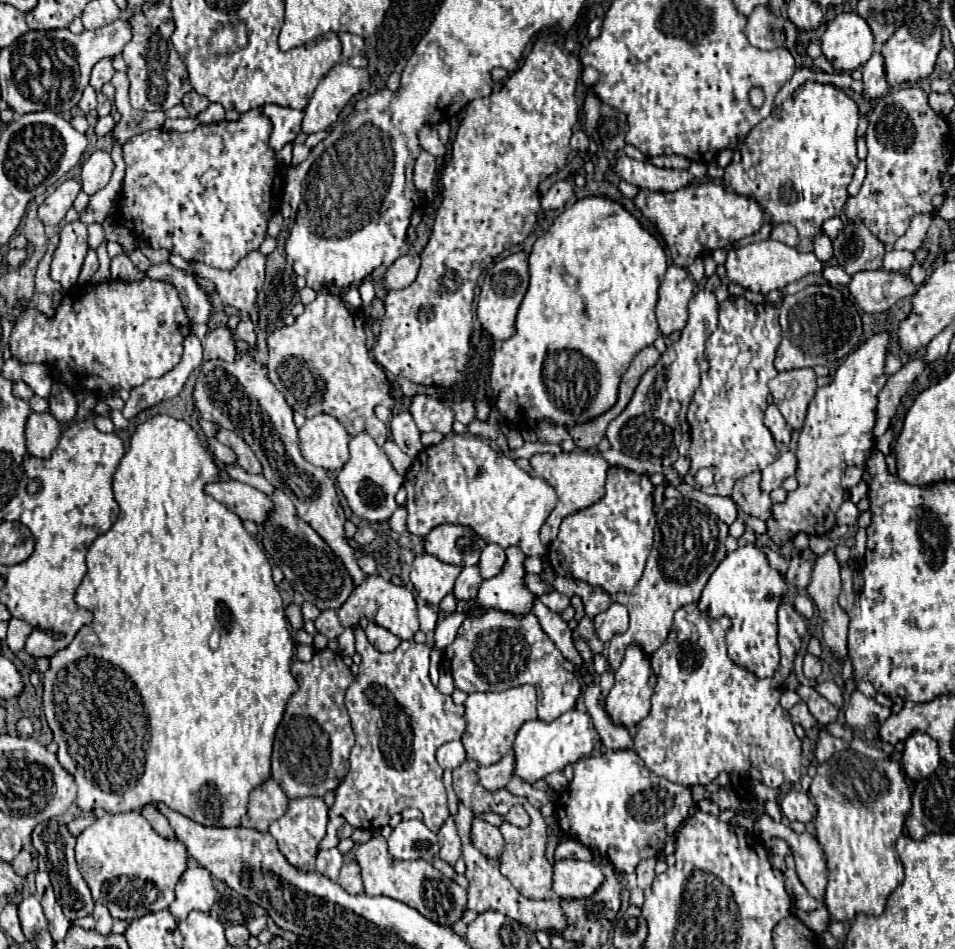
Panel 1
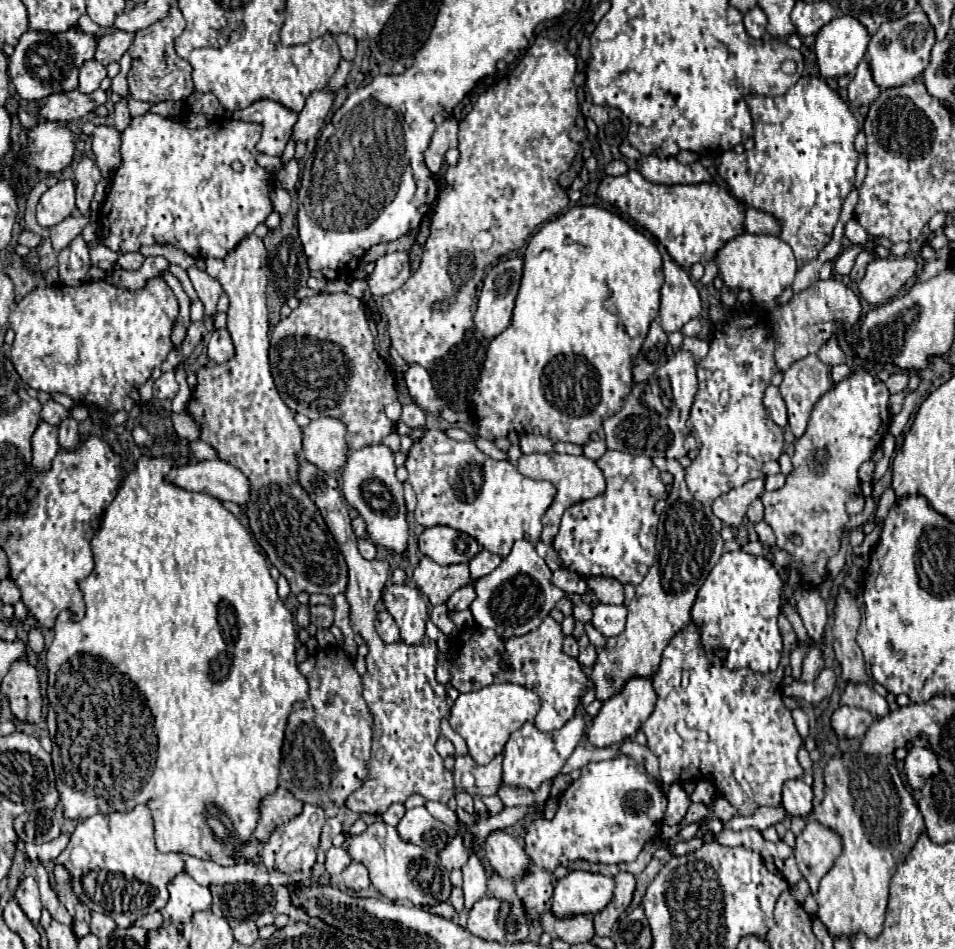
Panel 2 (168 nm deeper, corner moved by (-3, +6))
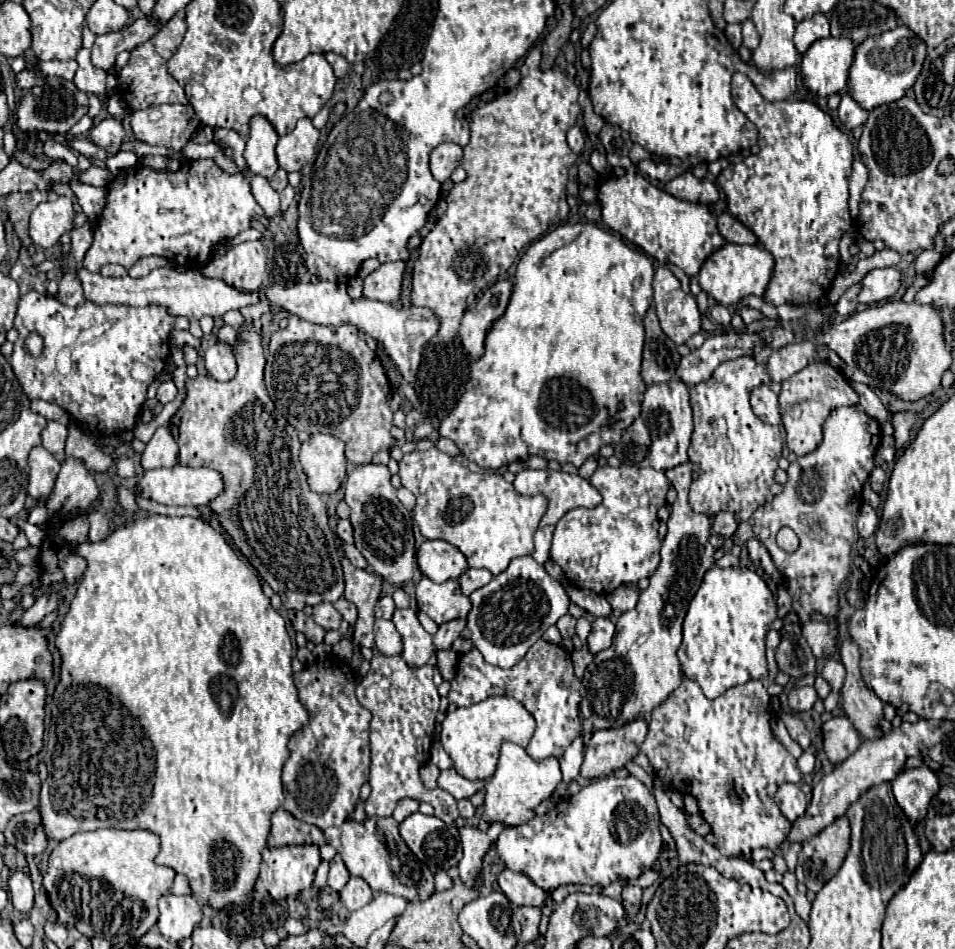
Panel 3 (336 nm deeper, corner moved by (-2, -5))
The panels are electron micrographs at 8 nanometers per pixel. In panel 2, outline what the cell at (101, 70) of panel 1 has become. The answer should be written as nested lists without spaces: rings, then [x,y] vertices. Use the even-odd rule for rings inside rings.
[[[86,14],[78,20],[78,28],[82,32],[90,32],[96,36],[96,60],[102,62],[104,66],[108,66],[110,62],[118,62],[134,40],[134,32],[120,32],[118,28],[102,28],[94,24]]]

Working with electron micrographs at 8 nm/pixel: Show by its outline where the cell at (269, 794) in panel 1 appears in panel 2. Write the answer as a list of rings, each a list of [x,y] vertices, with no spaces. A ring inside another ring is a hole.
[[[278,788],[274,794],[266,796],[260,806],[260,820],[258,828],[254,832],[254,838],[266,842],[268,836],[284,822],[292,820],[292,816],[298,816],[302,812],[302,802],[296,800],[286,788]]]

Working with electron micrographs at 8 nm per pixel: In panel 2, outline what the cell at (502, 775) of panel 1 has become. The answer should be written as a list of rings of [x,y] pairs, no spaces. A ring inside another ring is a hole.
[[[502,754],[496,756],[488,766],[476,764],[470,756],[456,756],[452,776],[458,790],[472,796],[492,796],[502,784]]]

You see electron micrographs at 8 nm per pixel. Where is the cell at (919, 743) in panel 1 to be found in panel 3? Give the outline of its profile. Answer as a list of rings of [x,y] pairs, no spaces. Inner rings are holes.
[[[929,767],[901,771],[893,781],[893,795],[903,807],[911,823],[917,823],[927,813],[929,801],[939,791],[939,779]]]

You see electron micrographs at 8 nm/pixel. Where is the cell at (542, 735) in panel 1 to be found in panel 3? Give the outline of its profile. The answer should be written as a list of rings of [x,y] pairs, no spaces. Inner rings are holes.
[[[503,743],[497,771],[485,787],[483,819],[487,823],[501,821],[505,825],[521,825],[533,817],[533,809],[543,799],[549,799],[559,783],[561,783],[561,769],[557,757],[535,761],[523,747],[515,743]]]

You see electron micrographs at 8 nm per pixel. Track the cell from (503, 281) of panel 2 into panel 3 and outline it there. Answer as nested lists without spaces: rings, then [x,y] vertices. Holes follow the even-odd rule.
[[[509,279],[497,281],[493,287],[489,287],[475,309],[469,309],[461,321],[459,337],[465,343],[465,349],[471,357],[481,357],[485,353],[485,337],[491,329],[493,321],[499,319],[511,299],[513,283]]]

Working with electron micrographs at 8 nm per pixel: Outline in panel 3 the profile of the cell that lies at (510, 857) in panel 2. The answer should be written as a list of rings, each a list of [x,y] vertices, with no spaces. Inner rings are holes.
[[[503,869],[499,873],[499,887],[505,893],[505,897],[515,903],[515,905],[533,905],[533,907],[543,907],[547,893],[541,887],[535,887],[531,879],[523,873]]]

